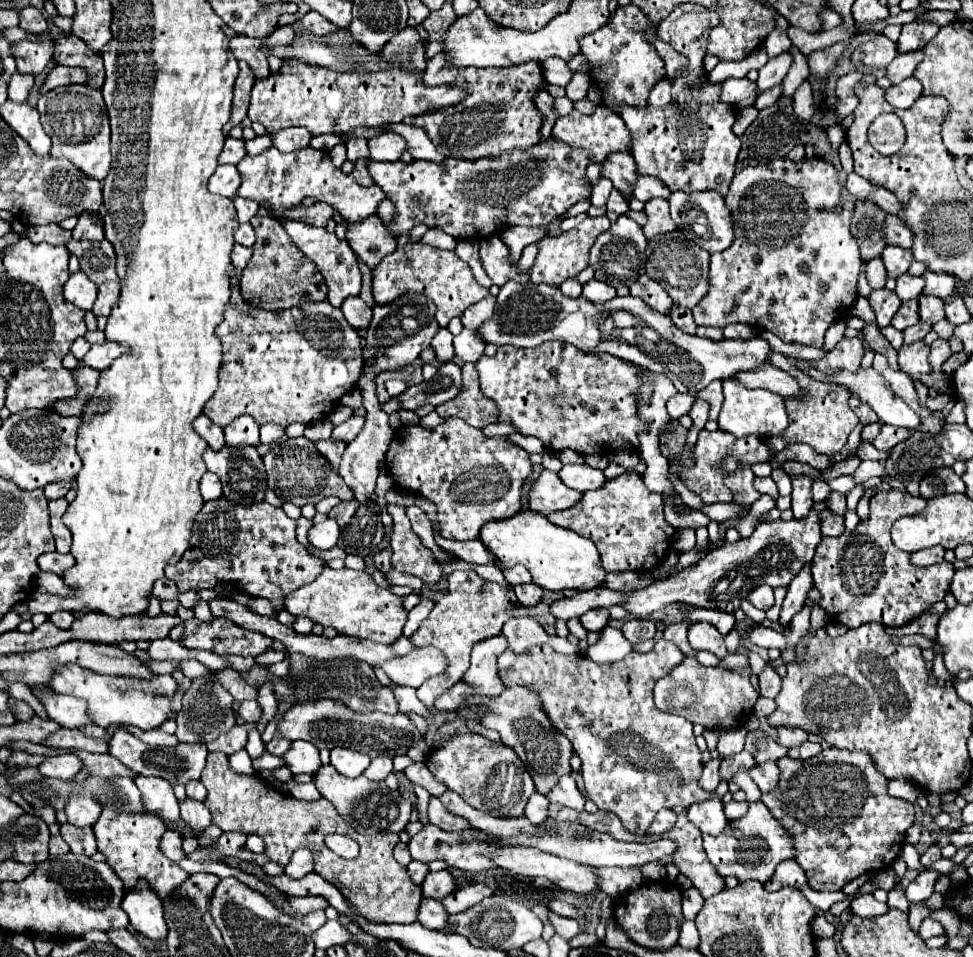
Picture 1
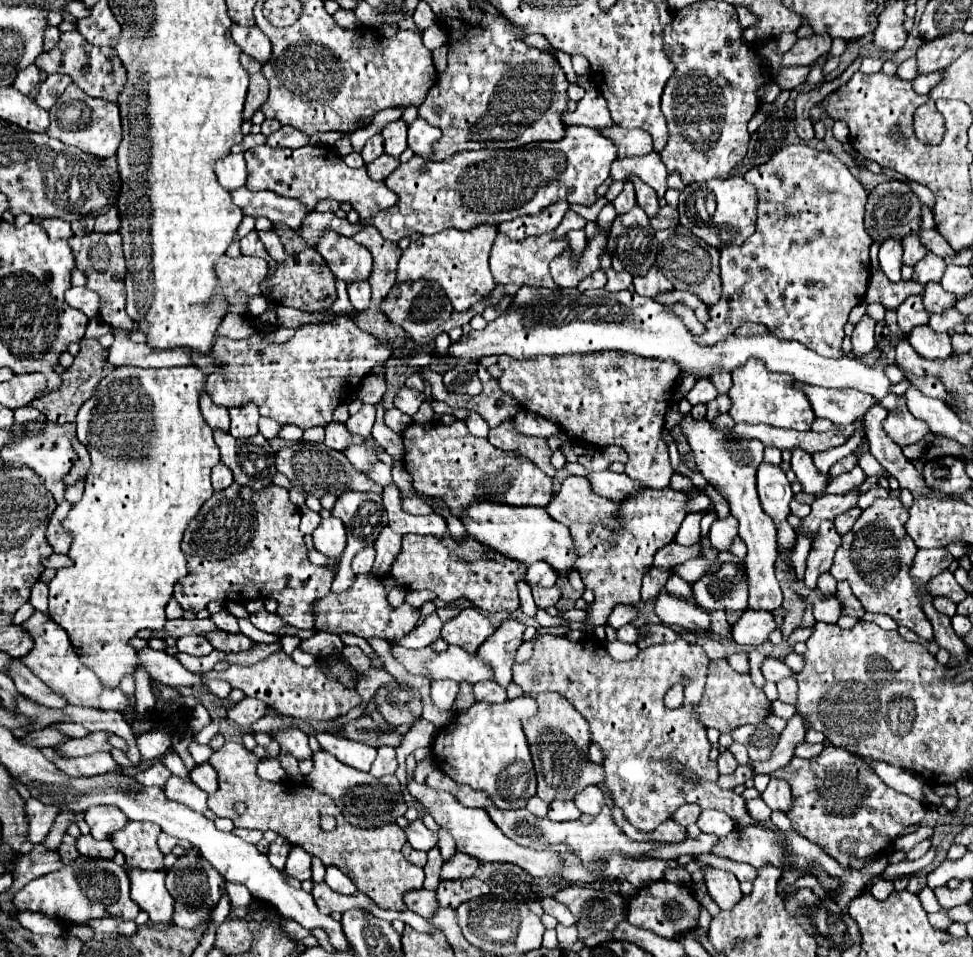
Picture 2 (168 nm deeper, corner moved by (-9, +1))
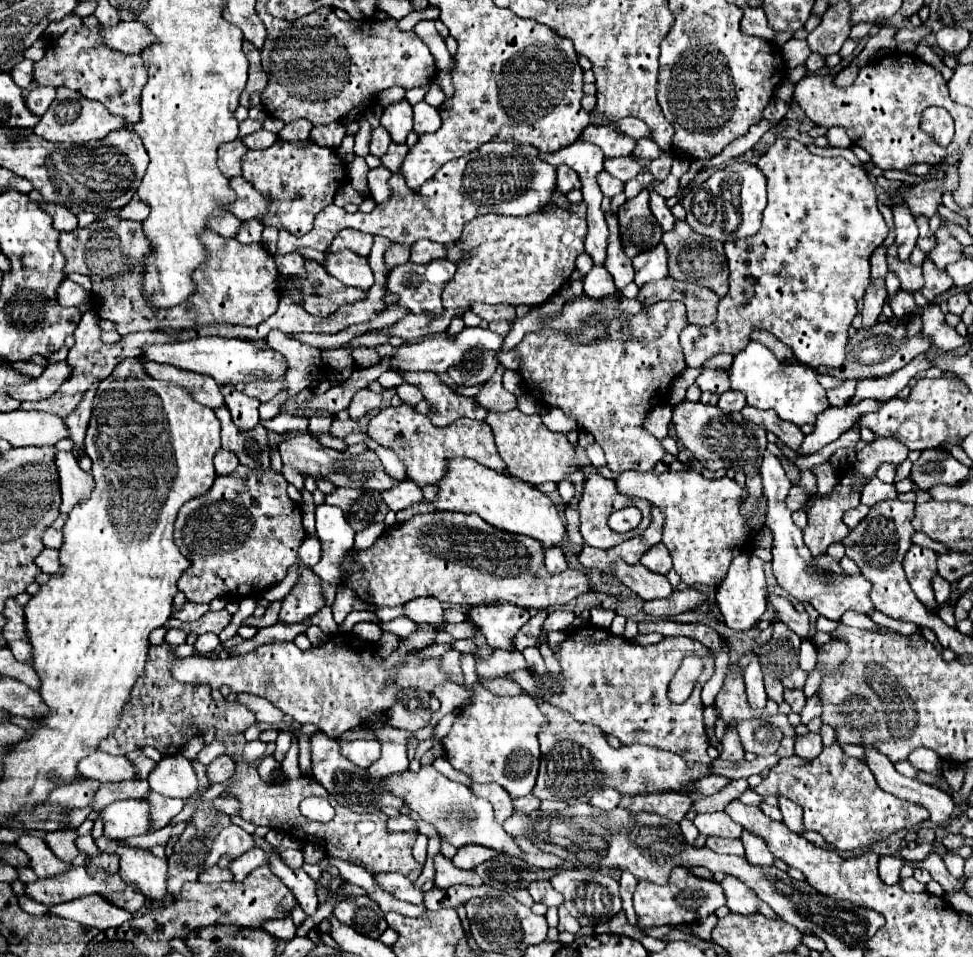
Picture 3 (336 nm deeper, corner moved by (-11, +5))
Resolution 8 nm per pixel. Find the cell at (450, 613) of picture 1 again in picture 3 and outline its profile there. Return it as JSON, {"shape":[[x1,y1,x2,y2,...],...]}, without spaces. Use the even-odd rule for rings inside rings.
{"shape":[[445,681,433,691,433,697,437,697,441,703,441,709,432,714,431,724,436,726,443,715,455,711,469,697,469,691,463,685,457,685,453,681]]}

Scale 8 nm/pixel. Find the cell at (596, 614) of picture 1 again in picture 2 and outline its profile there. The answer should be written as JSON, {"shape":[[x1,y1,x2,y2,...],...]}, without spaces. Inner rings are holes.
{"shape":[[619,605,619,607,615,607,615,609,611,611,607,625,619,629,619,627,623,627,623,625,627,625,627,623,633,623,633,621,637,619,637,615,639,615,637,607,633,607,633,605]]}

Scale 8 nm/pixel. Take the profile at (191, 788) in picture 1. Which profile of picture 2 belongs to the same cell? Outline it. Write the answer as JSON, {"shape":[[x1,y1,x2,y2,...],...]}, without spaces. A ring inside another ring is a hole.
{"shape":[[203,763,203,765,197,765,193,771,191,771,191,781,201,787,203,791,207,793,215,793,217,791,217,771,209,765,209,763]]}

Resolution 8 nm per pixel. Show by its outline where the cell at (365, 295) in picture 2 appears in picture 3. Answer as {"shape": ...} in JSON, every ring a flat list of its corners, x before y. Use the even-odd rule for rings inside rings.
{"shape":[[327,251,327,261,323,267,327,267,327,271,337,277,343,285,357,287,363,291,373,285,373,273,369,271,367,259,361,259,351,251,337,251,337,255]]}

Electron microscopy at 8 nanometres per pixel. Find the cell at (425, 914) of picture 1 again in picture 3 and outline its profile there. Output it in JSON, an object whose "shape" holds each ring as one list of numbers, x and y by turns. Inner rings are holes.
{"shape":[[393,873,393,875,375,875,373,879,379,887,389,891,397,899,409,901,413,905,423,905,423,891,417,889,409,879,405,879,405,875,397,875,397,873]]}

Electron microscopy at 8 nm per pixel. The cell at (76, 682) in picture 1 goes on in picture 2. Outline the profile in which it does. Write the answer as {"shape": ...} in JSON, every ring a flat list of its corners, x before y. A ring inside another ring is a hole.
{"shape":[[35,611,25,623,23,631,27,631,35,643,35,647,23,655,21,663,31,669,33,675,37,675,47,687,51,687,55,693,63,695,71,705,83,705,83,707,95,707,95,709,115,709,115,711,125,711,129,707,129,699,121,689,107,689,101,687,97,675,85,667,79,657,75,655,67,633,53,623,45,613]]}

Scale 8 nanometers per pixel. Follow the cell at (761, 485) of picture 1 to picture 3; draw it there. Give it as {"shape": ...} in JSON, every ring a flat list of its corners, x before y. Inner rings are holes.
{"shape":[[765,451,765,457,763,457,759,473,763,477,763,495,765,495,765,501,767,501,767,521,765,521,765,527,769,527,771,533,773,533,773,575,775,575,777,583,787,593,791,593,797,601,811,603,817,609,817,613,827,617,827,619,837,621,849,609,867,615,873,609,873,603,869,599,869,583,867,583,867,579,863,575,855,575,855,577,827,575,827,577,839,577,839,579,825,581,825,579,821,579,823,575,815,573,815,571,841,571,841,567,829,555,823,555,821,559,813,559,809,555,809,549,803,543,803,533,793,523,791,511,785,505,787,493,791,489,791,481,787,479,779,459,775,455,771,455,769,451]]}

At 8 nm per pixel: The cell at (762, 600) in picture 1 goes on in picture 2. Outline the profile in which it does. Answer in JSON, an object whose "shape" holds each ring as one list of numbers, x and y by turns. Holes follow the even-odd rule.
{"shape":[[671,403,667,411,667,423,677,423,681,427,681,433,691,445,697,469,729,501,731,515,735,515,739,521,739,537,745,541,749,549,745,557,745,573,749,583,751,609,775,611,783,603,781,587,775,579,775,559,779,553,775,543,777,529,771,517,761,509,755,485,755,473,759,463,763,461,763,443,759,443,759,439,731,439,729,429,719,429,707,419,691,419,691,415,683,415,679,411,677,403]]}

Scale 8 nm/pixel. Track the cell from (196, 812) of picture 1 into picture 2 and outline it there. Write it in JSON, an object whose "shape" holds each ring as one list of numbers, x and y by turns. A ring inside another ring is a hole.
{"shape":[[171,775,171,779,163,787,163,793,167,795,167,799,177,801,177,803,183,803,183,805,191,807,197,813,207,811,207,793,203,793,201,789,197,789,189,781,189,777,183,779,183,777]]}

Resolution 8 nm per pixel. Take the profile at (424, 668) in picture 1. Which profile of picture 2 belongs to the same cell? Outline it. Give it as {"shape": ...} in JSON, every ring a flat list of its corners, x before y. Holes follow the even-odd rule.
{"shape":[[449,645,447,651,439,653,435,659,427,663,429,679,453,679,453,681,469,681,479,683,485,679,493,679,491,667,483,663,475,653,467,653,457,645]]}

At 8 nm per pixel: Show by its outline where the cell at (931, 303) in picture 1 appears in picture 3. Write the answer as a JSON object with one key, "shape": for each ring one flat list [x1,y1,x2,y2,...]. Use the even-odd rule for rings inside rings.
{"shape":[[923,263,923,277,925,277,925,287,921,289,921,293,929,303,933,303,939,295,947,293,953,287,953,279,949,279,945,271,933,267,933,263]]}

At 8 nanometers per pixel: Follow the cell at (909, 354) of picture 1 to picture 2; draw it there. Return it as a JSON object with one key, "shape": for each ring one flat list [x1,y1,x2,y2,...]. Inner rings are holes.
{"shape":[[919,325,909,333,909,343,925,359,945,359,951,355,951,337,947,333,931,331,927,325]]}

